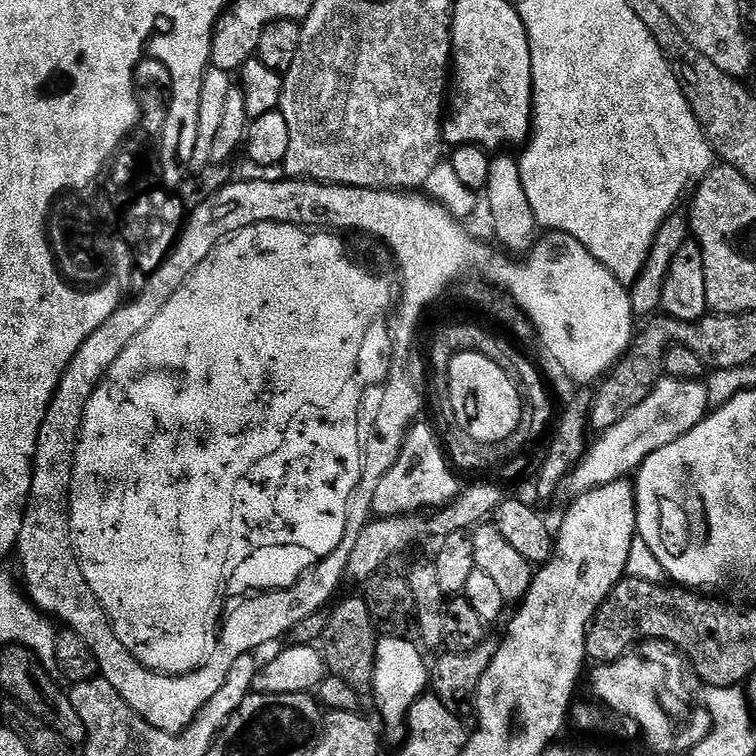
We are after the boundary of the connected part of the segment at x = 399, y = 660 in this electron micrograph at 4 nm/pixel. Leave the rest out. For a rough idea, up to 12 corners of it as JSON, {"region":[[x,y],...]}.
{"region":[[380,636],[371,699],[389,738],[430,688],[413,641]]}

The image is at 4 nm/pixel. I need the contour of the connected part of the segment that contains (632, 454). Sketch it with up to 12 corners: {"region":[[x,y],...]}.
{"region":[[665,375],[567,476],[577,497],[631,477],[703,425],[707,383]]}

